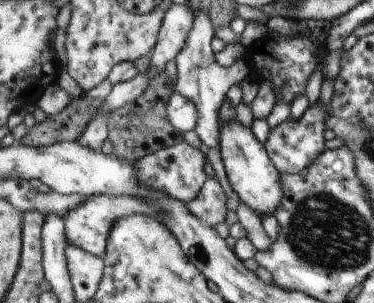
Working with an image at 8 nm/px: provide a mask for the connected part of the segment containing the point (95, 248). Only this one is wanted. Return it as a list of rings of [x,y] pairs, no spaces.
[[[91,196],[87,201],[79,204],[65,216],[66,242],[69,245],[75,245],[78,248],[84,249],[87,253],[92,253],[94,256],[103,259],[107,255],[108,240],[111,238],[112,229],[116,221],[134,213],[148,215],[149,217],[162,220],[160,218],[160,209],[157,209],[152,202],[141,201],[140,197]]]

